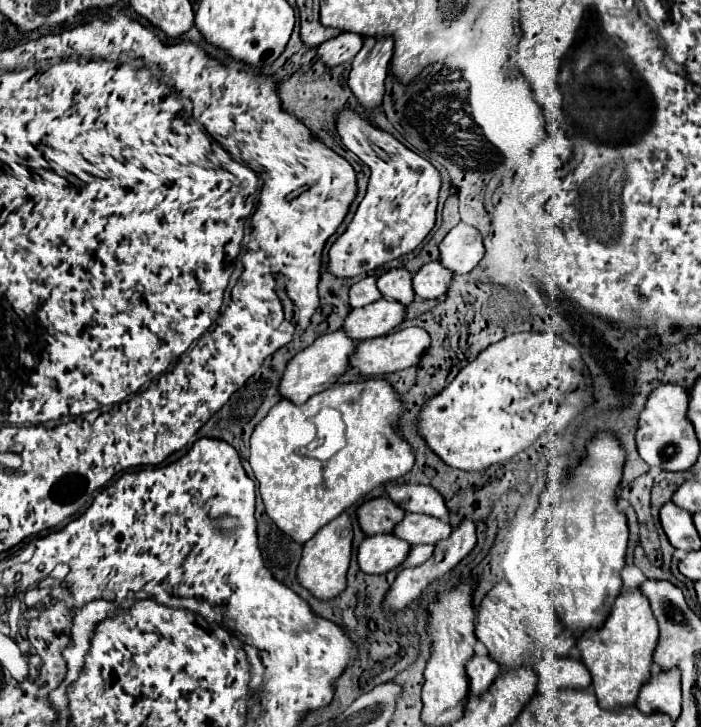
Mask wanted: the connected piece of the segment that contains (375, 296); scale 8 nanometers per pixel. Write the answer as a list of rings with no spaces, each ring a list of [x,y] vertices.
[[[365,276],[363,280],[355,282],[351,288],[349,288],[349,304],[353,308],[363,308],[367,306],[369,302],[375,302],[381,298],[381,292],[375,284],[375,276]]]

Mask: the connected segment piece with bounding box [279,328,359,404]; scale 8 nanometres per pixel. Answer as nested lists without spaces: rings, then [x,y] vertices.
[[[339,328],[331,334],[323,334],[309,348],[301,350],[299,354],[295,354],[291,358],[291,362],[285,368],[283,380],[279,384],[279,394],[283,398],[289,398],[295,404],[303,404],[309,396],[333,386],[347,372],[351,356],[355,354],[357,346],[359,346],[359,342],[353,338],[347,338],[347,332],[343,328]]]

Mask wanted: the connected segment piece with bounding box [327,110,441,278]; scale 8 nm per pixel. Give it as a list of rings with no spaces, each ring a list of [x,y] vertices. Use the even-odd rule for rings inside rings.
[[[351,110],[341,112],[337,132],[343,144],[371,168],[367,194],[359,204],[355,218],[329,250],[327,272],[335,278],[355,278],[415,250],[423,242],[435,226],[441,176],[429,160],[403,146],[391,134],[371,126]]]

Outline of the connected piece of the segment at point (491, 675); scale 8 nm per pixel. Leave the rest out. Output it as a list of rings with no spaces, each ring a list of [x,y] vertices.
[[[475,654],[467,662],[467,676],[469,676],[469,690],[473,696],[481,696],[491,688],[499,674],[499,664],[493,662],[487,654]]]

